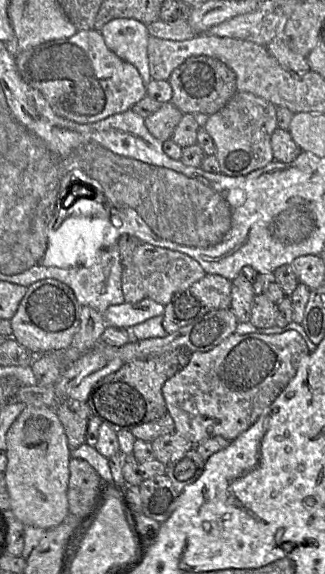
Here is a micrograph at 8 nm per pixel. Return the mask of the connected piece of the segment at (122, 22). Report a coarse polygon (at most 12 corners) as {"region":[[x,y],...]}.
{"region":[[117,18],[100,30],[106,46],[152,80],[147,25]]}

